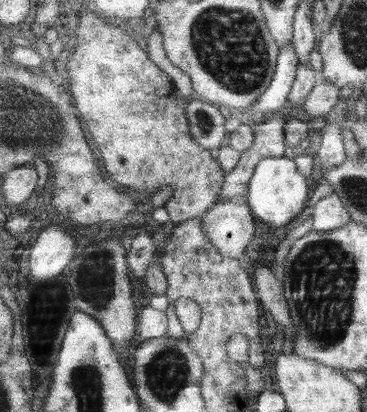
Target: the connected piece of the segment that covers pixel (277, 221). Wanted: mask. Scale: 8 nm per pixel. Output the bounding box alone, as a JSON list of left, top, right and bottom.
[244,153,310,230]

